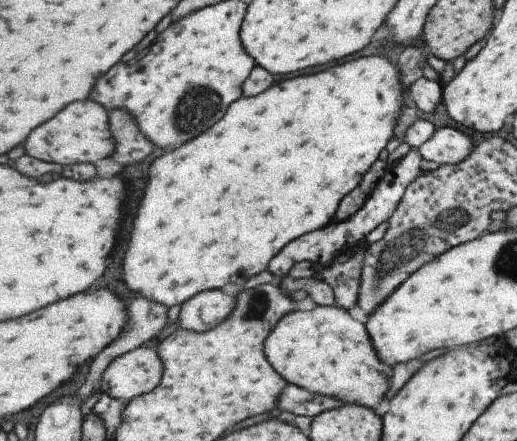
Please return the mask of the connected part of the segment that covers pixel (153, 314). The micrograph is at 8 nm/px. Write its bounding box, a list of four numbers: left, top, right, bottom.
[75,297,170,402]

